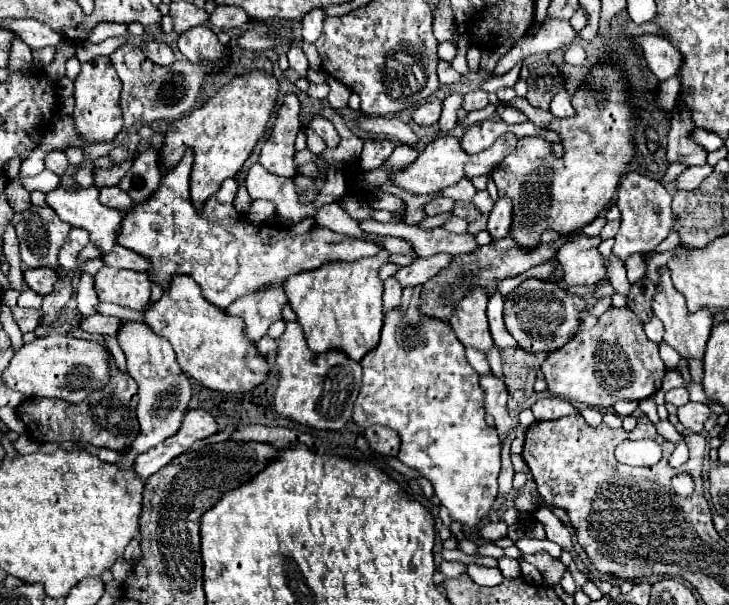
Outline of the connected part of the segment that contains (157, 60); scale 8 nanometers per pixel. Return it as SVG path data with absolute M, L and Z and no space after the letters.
M144 42L142 44L142 50L158 66L168 66L168 64L172 64L176 60L174 58L174 52L164 42Z

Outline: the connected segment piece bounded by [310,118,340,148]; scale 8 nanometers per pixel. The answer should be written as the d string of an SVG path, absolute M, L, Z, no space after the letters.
M316 118L310 126L316 130L316 134L320 134L320 136L322 136L322 140L326 142L326 146L328 146L328 148L336 148L336 146L340 144L340 136L338 136L338 132L336 132L334 124L332 124L332 122L328 122L326 118Z

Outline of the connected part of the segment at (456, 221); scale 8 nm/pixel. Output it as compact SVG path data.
M452 216L450 220L446 220L444 222L444 226L442 226L444 230L448 230L448 232L454 232L454 234L464 234L464 232L468 232L468 222L464 220L464 218L458 218L458 216Z

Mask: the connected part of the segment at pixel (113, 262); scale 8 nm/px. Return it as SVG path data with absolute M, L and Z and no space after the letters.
M114 246L112 252L106 252L102 256L102 262L114 268L128 268L128 270L140 270L140 272L144 272L150 266L150 260L122 246Z

